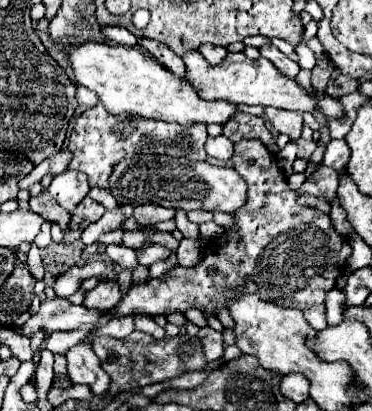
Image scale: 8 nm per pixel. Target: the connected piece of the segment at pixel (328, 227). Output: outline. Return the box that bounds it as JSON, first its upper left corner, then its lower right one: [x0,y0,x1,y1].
[112,140,352,330]

